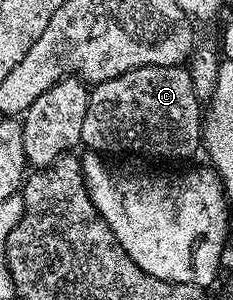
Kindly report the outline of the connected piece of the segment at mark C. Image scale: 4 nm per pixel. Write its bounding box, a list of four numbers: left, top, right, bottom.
[81,65,201,158]

